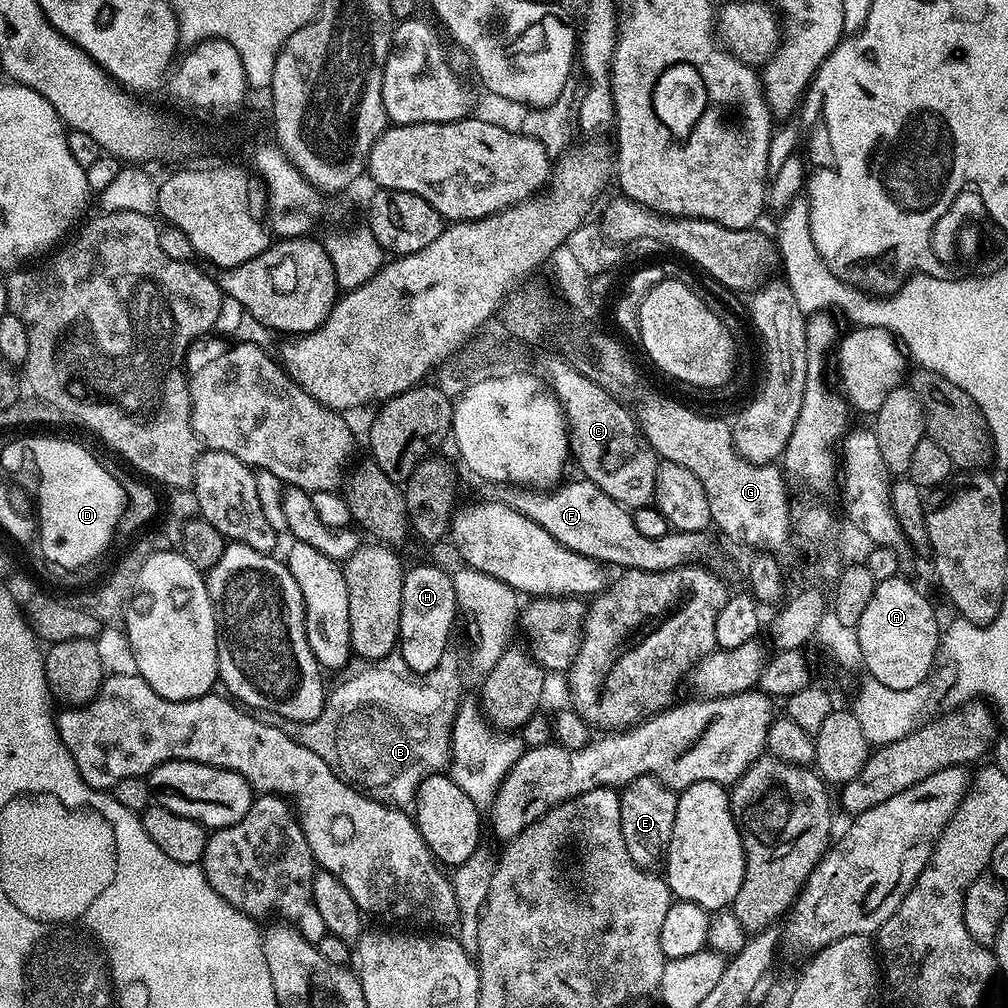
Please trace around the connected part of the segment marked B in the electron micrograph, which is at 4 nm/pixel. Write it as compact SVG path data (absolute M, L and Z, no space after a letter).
M376 669L368 672L368 676L356 676L356 680L352 680L352 684L345 684L341 679L335 685L335 688L333 692L331 689L327 693L324 709L322 714L318 714L318 718L303 722L299 720L284 720L282 714L274 714L273 712L263 713L262 718L266 723L273 724L276 728L281 728L287 736L297 740L302 746L314 750L314 754L318 754L318 758L322 758L322 762L326 762L326 766L330 766L330 770L334 770L334 774L338 778L342 778L347 784L363 790L372 799L377 800L378 803L386 804L390 808L411 809L415 805L416 791L420 789L420 783L427 776L443 773L448 767L448 757L452 755L452 727L448 725L448 720L454 722L456 717L456 713L452 711L452 700L448 700L448 704L444 704L444 696L440 696L440 692L428 692L428 688L416 688L416 684L408 684L408 680L400 680L400 676L392 676L392 672Z

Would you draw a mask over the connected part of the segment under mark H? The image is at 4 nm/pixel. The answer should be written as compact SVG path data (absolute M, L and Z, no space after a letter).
M432 564L409 567L402 582L402 614L400 615L400 639L398 651L409 670L424 675L439 667L449 651L448 639L458 620L454 582L451 575Z

